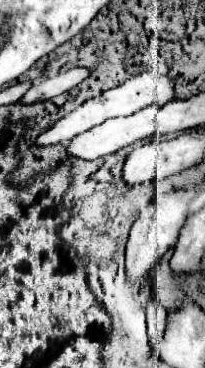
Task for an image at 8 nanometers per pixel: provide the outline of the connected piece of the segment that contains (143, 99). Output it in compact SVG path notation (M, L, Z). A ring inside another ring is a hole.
M143 71L135 77L131 77L129 81L125 81L119 87L109 89L107 93L93 97L89 101L85 101L81 107L77 107L75 111L71 111L69 115L65 115L61 121L57 121L53 127L49 127L45 133L41 133L37 137L37 145L55 145L55 143L67 143L69 139L77 137L79 133L85 133L89 129L93 129L95 125L111 119L111 117L121 117L121 115L133 115L133 105L165 105L169 101L175 99L175 81L167 75L159 75L155 71Z

